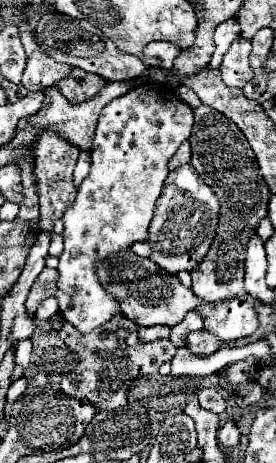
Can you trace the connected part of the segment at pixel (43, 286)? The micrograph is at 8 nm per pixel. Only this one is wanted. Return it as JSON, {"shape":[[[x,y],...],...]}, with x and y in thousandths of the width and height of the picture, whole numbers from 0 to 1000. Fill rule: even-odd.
{"shape":[[[163,577],[105,629],[105,641],[98,641],[98,672],[105,676],[120,676],[163,641],[185,641],[199,633],[199,607],[207,607],[207,585]]]}

